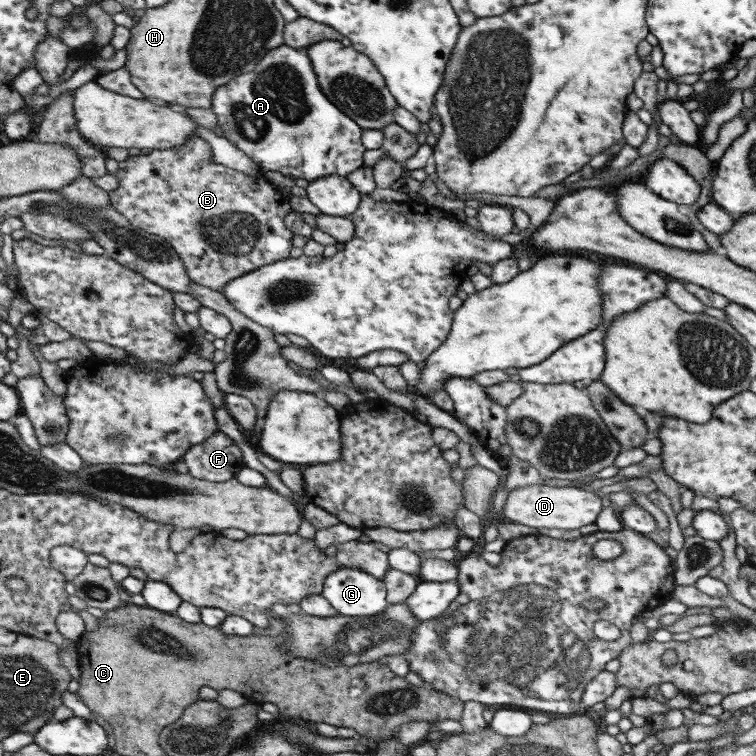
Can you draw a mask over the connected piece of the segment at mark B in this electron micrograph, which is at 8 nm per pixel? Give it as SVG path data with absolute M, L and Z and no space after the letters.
M197 135L188 136L176 147L128 156L118 163L117 188L109 191L108 197L110 205L129 224L168 243L191 281L222 292L227 281L289 256L293 234L282 220L291 209L288 196L278 192L261 172L247 175L211 161L209 143Z

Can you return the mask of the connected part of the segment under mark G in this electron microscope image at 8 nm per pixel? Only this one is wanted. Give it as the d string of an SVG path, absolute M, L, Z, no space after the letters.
M339 567L323 579L321 596L343 616L368 617L388 604L383 581L356 568Z

